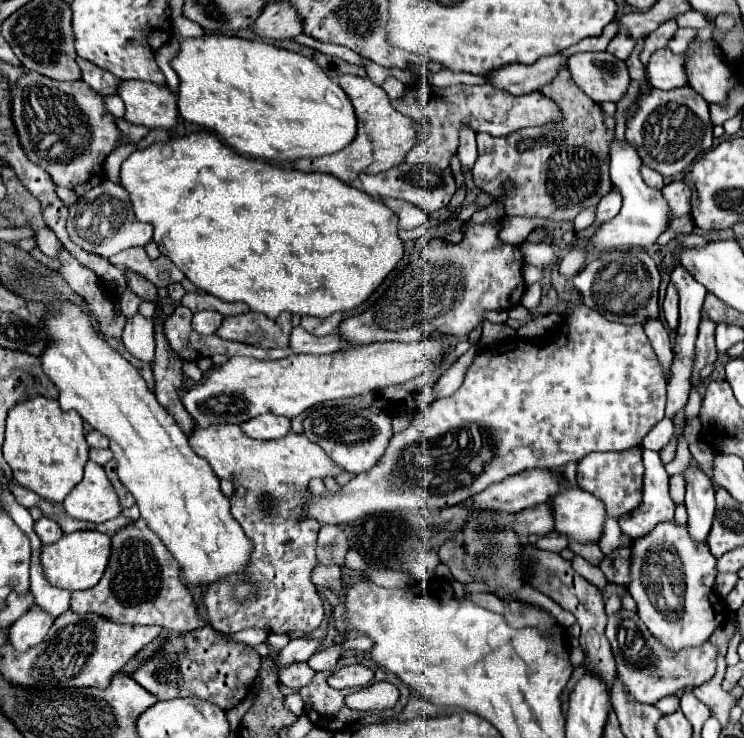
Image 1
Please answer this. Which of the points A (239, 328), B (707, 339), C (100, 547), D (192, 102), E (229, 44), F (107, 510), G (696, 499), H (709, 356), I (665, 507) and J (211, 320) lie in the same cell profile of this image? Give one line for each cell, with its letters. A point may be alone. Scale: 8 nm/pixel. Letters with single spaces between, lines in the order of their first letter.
A
B H
C
D E
F
G
I
J

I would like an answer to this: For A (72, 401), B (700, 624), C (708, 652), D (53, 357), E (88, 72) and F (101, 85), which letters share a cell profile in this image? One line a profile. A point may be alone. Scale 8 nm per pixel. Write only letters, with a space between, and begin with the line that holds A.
A D
B
C
E F

